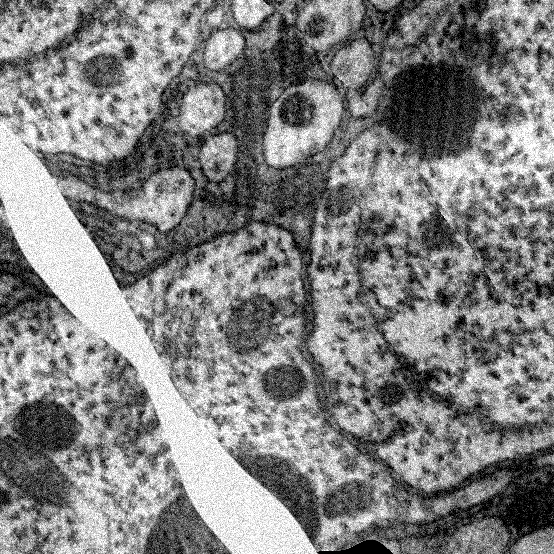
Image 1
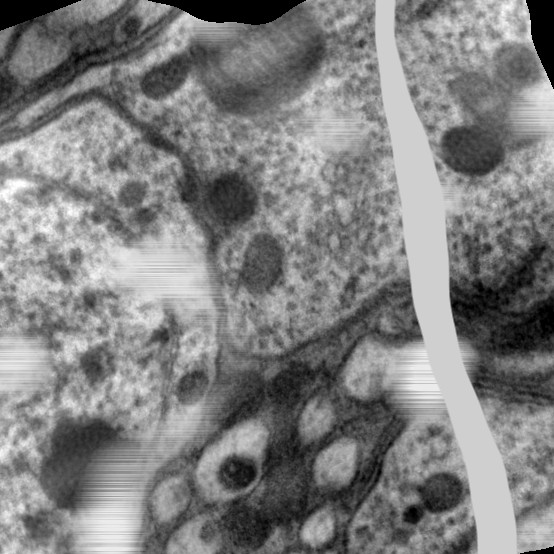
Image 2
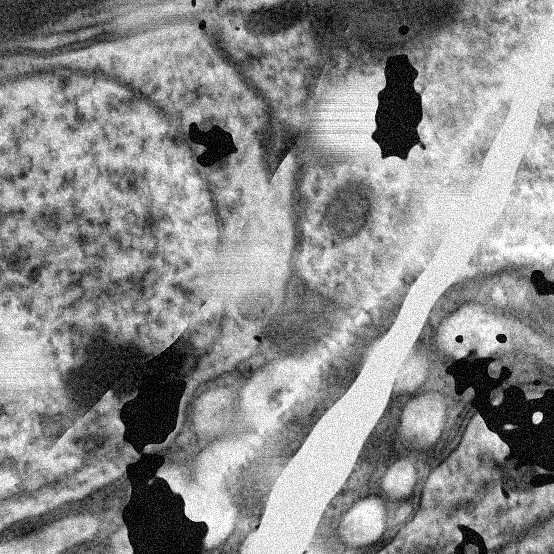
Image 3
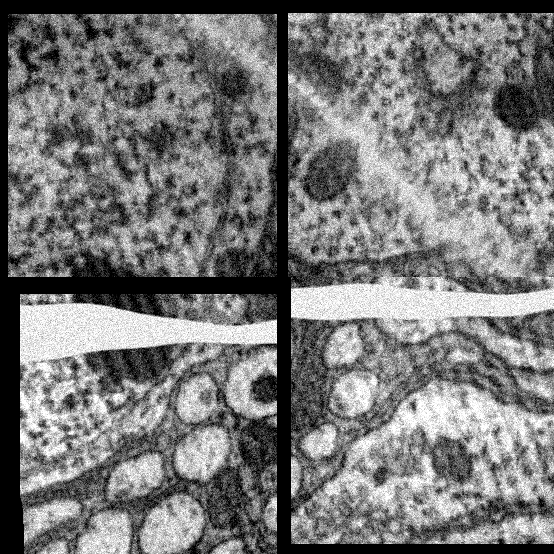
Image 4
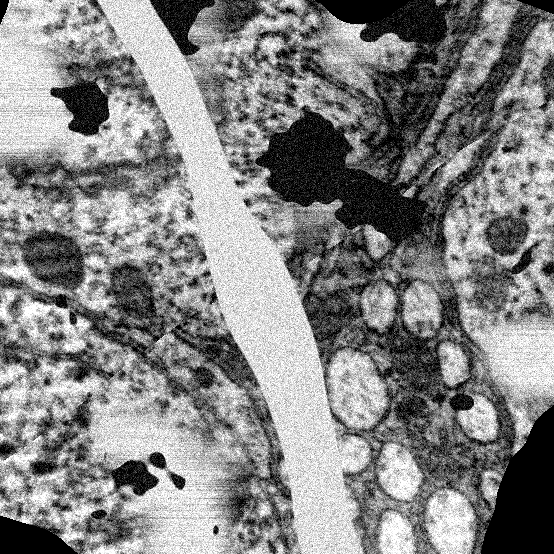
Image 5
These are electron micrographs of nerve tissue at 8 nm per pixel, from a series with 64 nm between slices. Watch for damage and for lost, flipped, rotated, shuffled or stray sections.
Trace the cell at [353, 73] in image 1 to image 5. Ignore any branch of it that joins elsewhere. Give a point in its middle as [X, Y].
[350, 453]

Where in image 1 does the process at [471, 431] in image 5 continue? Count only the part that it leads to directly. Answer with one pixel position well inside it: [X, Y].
[256, 0]

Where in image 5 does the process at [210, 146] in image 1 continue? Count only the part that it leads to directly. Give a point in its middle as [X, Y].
[379, 305]

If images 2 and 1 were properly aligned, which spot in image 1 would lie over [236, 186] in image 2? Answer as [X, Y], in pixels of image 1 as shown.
[277, 394]

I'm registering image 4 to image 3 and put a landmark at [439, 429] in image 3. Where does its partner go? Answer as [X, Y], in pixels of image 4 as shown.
[371, 400]

